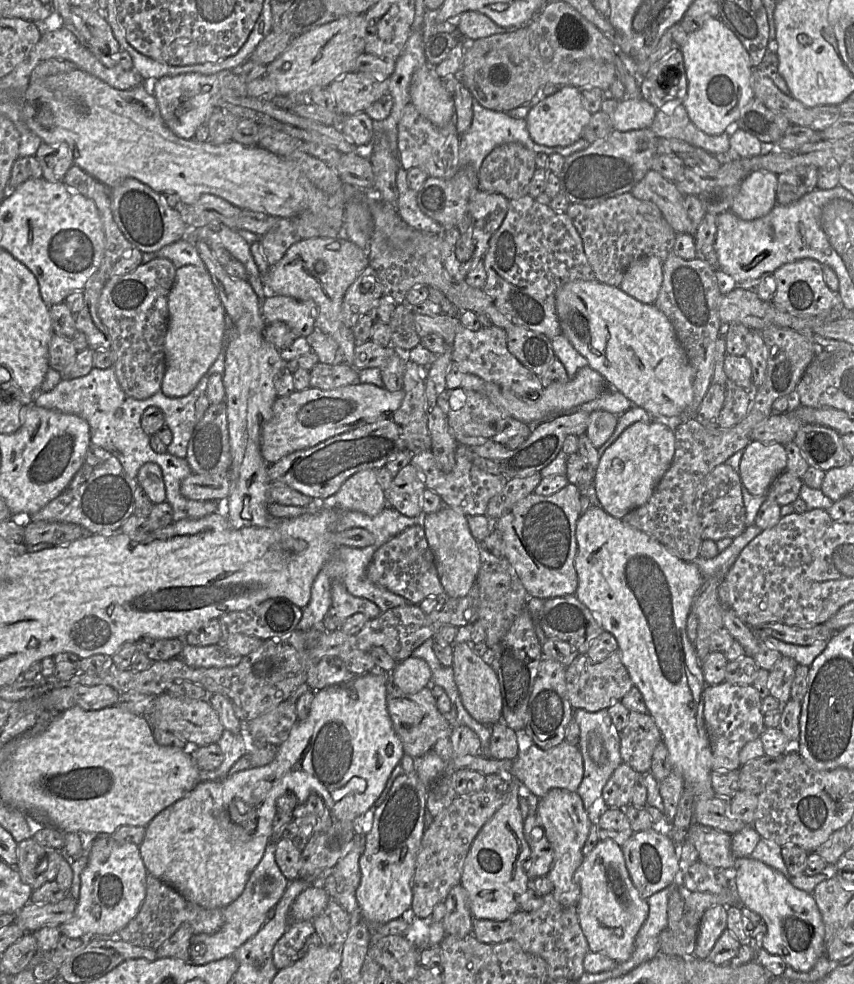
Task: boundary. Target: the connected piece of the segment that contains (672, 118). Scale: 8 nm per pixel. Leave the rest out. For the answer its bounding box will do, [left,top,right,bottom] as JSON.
[650,104,730,155]

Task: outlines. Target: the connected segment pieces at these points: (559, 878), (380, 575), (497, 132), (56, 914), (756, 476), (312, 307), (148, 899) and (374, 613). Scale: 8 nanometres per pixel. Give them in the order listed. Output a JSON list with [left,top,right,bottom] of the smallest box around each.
[[536,788,592,907],[367,524,446,605],[459,99,590,173],[14,895,78,933],[738,440,786,496],[261,295,318,338],[118,873,224,951],[322,580,381,631]]

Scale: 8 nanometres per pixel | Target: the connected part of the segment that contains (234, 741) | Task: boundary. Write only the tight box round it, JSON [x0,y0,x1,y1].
[200,730,247,782]

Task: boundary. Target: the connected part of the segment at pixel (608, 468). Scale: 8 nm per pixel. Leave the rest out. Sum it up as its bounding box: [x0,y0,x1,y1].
[593,422,675,519]

